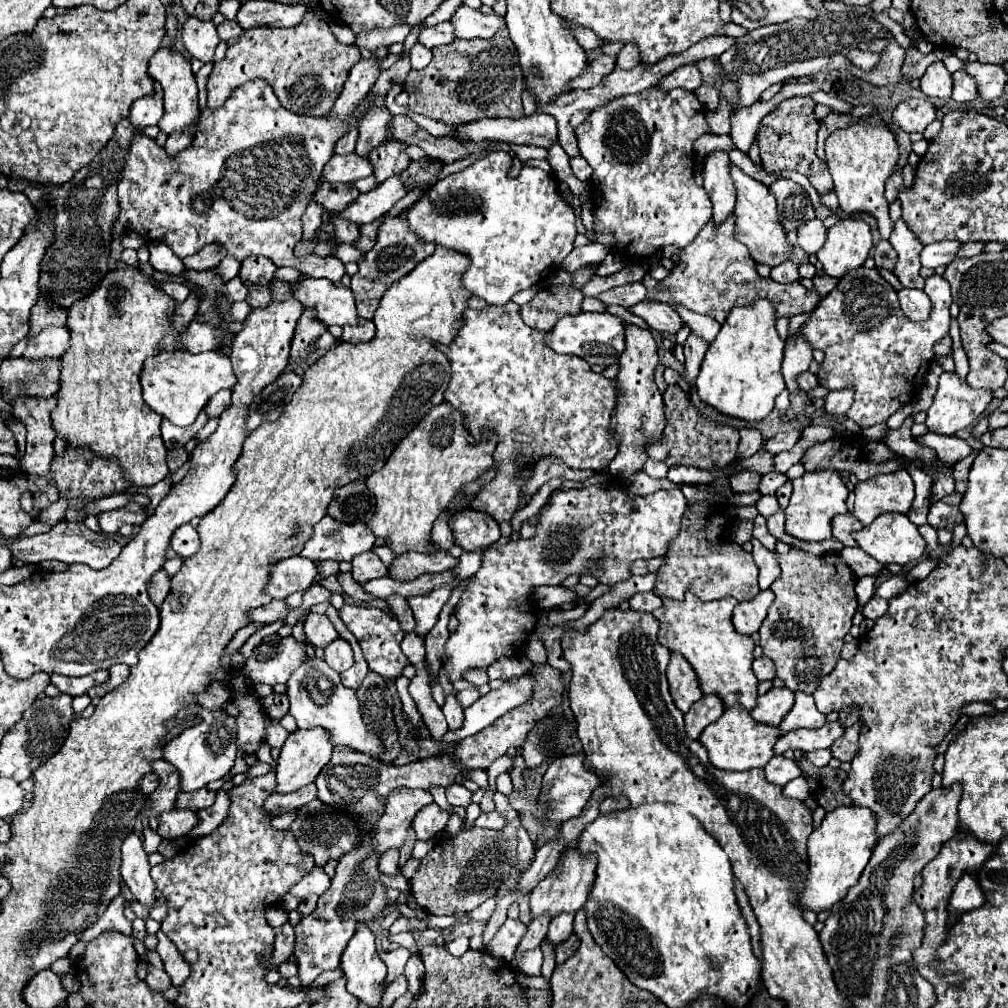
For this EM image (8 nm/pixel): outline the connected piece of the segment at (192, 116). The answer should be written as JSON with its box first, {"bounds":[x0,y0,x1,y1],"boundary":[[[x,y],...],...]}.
{"bounds":[149,48,199,134],"boundary":[[[161,48],[149,62],[149,76],[163,86],[165,92],[165,112],[161,122],[157,124],[163,134],[183,132],[187,126],[195,126],[199,118],[199,100],[197,100],[197,82],[191,72],[189,60],[181,56],[175,48]]]}

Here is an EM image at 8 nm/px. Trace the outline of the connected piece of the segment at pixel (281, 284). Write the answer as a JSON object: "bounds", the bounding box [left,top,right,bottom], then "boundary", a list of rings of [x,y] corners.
{"bounds":[271,280,291,302],"boundary":[[[275,280],[275,282],[273,282],[273,288],[271,288],[271,300],[273,300],[273,302],[287,300],[287,298],[289,298],[289,292],[291,292],[291,284],[289,284],[289,282],[285,282],[285,280]]]}

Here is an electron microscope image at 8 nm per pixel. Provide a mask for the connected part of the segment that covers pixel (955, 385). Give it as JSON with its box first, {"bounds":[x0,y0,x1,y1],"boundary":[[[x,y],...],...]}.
{"bounds":[927,372,991,434],"boundary":[[[955,372],[939,376],[939,390],[933,406],[927,410],[927,428],[937,434],[955,434],[973,424],[973,420],[991,402],[991,390],[973,390],[961,382]]]}

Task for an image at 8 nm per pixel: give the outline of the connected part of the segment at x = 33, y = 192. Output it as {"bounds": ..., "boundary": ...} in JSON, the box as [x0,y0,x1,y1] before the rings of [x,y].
{"bounds":[9,118,139,308],"boundary":[[[123,118],[117,124],[109,142],[101,148],[101,154],[97,154],[87,166],[77,170],[73,180],[65,182],[63,186],[43,188],[25,180],[9,180],[9,190],[23,192],[33,202],[33,206],[43,208],[45,204],[51,204],[57,210],[57,242],[53,248],[49,248],[49,254],[45,254],[39,280],[41,292],[49,294],[49,298],[53,298],[57,306],[71,308],[73,302],[89,294],[109,270],[107,258],[111,242],[111,224],[119,214],[117,184],[121,180],[125,154],[129,152],[129,144],[137,134],[139,130],[129,122],[129,118]]]}

